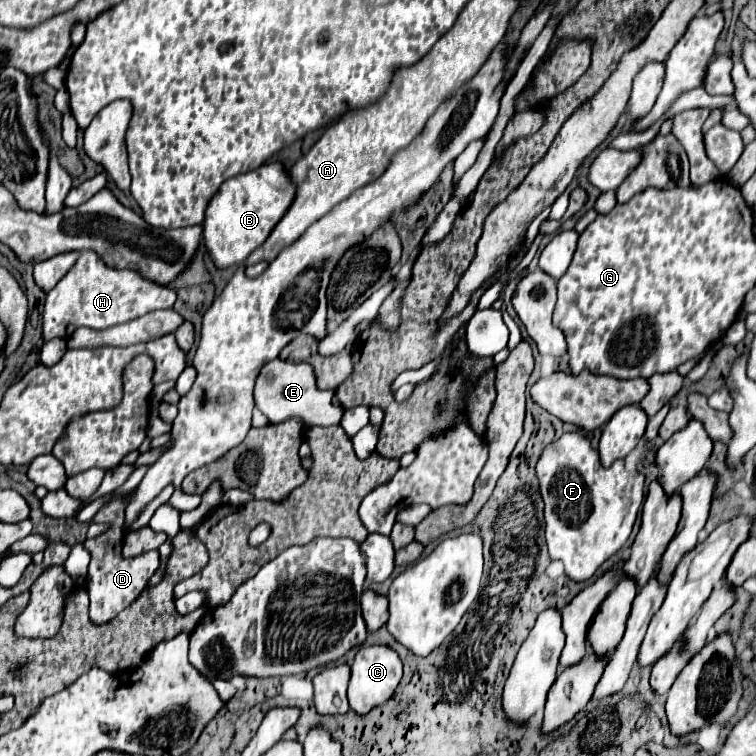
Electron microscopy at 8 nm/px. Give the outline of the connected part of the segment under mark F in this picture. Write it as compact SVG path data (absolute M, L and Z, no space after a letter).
M565 433L545 447L537 463L537 479L545 501L549 557L565 565L565 575L571 581L585 583L629 539L643 507L645 477L639 471L627 471L623 461L615 461L605 469L599 453L581 433Z

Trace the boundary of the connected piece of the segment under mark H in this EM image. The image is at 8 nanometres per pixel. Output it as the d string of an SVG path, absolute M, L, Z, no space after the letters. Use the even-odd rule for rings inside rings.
M83 251L81 255L57 255L53 259L37 263L33 267L33 277L45 293L49 291L43 305L43 341L55 337L67 339L71 337L71 331L79 327L91 327L101 331L119 323L127 323L157 309L171 309L177 299L171 287L155 285L135 271L115 271L111 267L105 267L93 251Z

